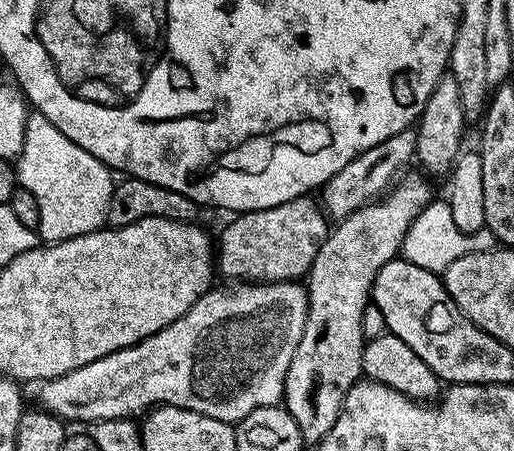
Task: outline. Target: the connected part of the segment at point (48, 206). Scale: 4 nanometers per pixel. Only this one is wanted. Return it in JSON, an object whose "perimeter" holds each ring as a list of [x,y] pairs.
{"perimeter":[[[27,114],[24,145],[16,160],[16,174],[20,186],[28,189],[28,193],[36,197],[36,205],[40,205],[36,231],[46,243],[87,235],[106,223],[108,201],[116,182],[111,168],[92,157],[92,153],[80,149],[80,145],[68,141],[68,137],[48,121],[48,117]]]}

